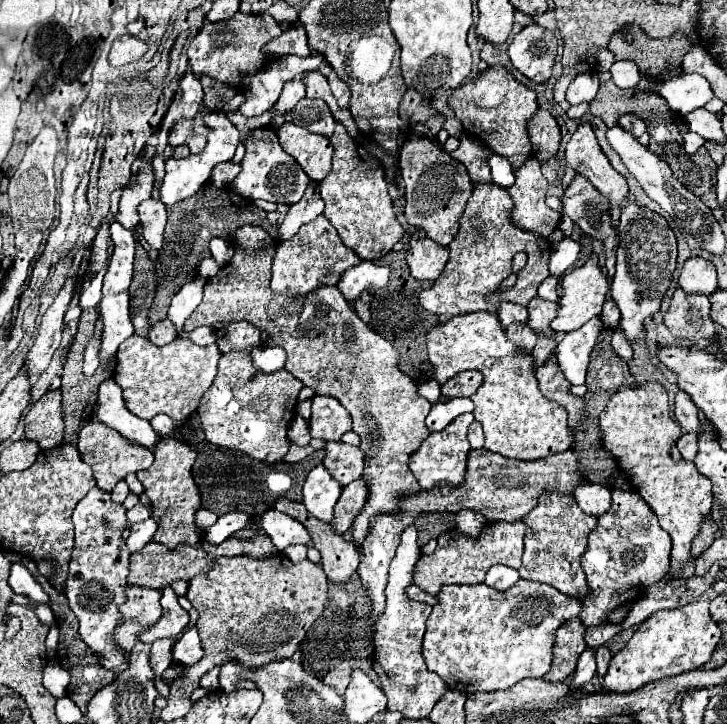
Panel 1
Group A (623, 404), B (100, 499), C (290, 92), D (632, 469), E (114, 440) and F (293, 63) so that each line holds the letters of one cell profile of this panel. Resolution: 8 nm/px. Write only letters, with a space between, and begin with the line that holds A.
A D
B
C
E
F

